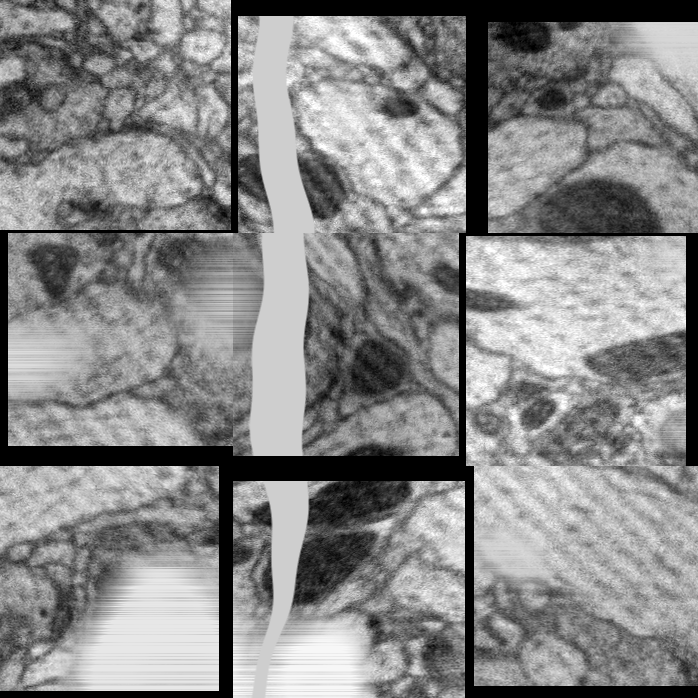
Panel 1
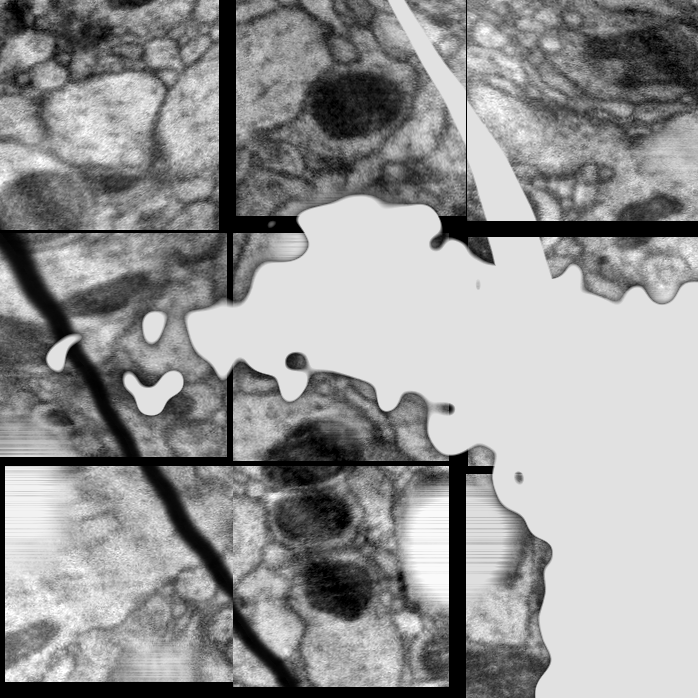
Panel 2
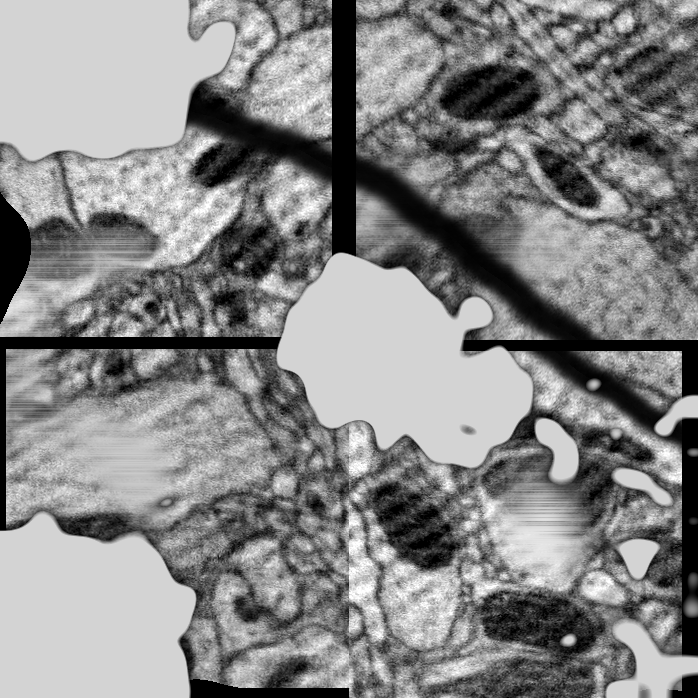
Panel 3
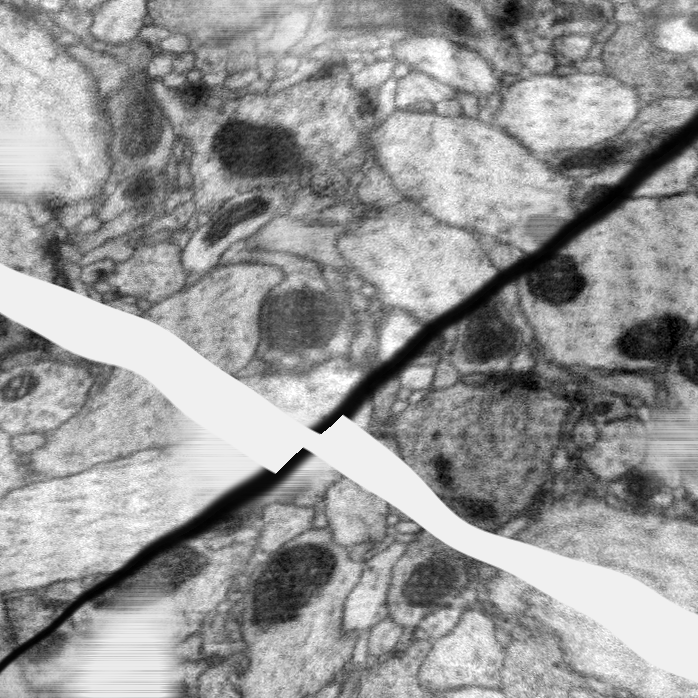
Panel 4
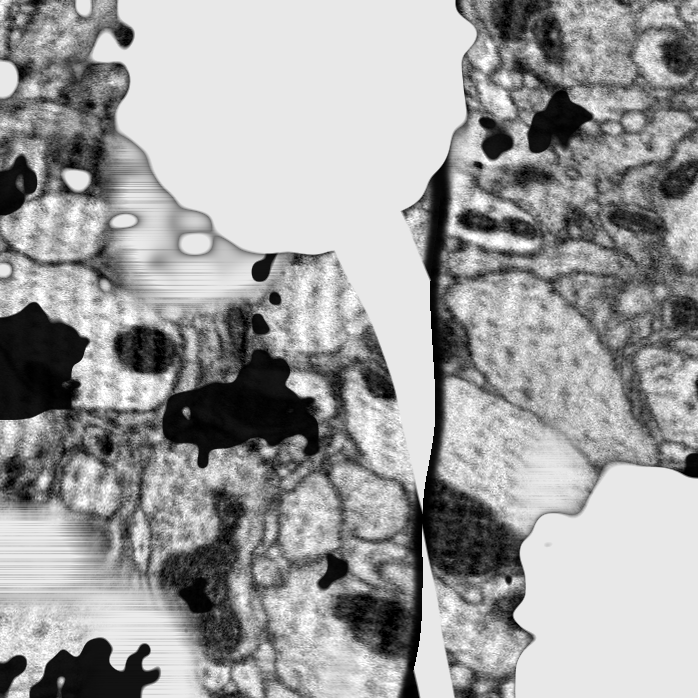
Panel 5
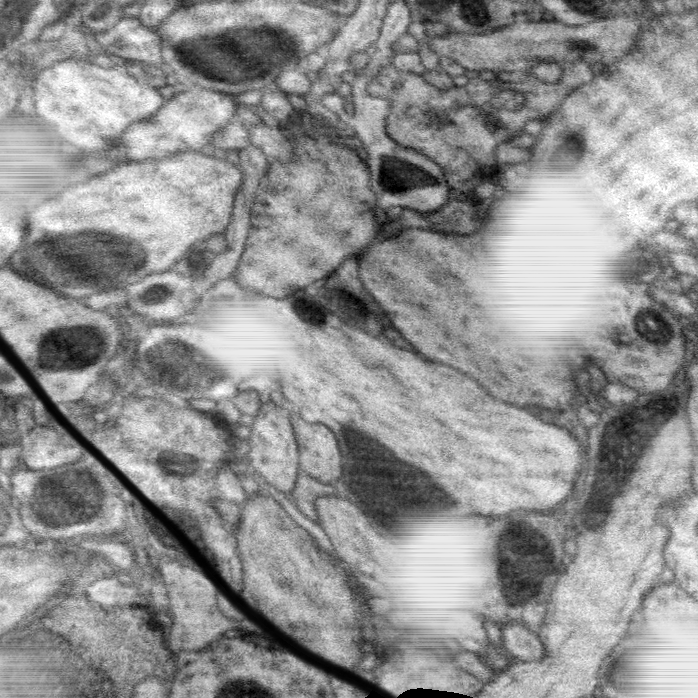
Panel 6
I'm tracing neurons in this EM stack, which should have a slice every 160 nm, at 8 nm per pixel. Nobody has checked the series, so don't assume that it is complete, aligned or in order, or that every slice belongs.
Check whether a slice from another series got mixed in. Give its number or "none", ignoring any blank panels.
none

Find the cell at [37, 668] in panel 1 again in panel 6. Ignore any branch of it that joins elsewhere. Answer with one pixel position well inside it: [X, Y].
[467, 628]

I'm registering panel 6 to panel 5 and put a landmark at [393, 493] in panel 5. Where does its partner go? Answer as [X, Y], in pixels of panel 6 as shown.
[332, 440]

